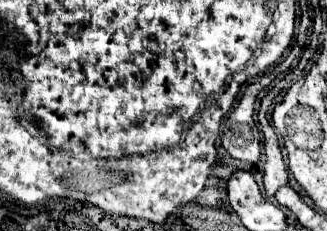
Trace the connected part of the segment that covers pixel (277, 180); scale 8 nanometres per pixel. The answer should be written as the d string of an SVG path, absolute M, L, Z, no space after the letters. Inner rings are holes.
M270 98L262 100L260 112L258 112L258 122L264 134L264 154L266 154L266 164L264 164L264 188L268 196L274 196L276 190L284 184L288 184L290 174L288 168L282 160L282 152L280 152L280 144L278 144L278 136L272 130L270 122L268 122L268 108L270 108Z

